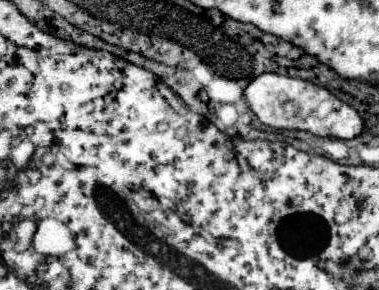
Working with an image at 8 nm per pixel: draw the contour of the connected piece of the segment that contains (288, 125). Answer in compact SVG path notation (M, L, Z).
M270 72L260 74L246 86L244 98L248 100L250 110L258 116L262 124L278 130L308 130L314 136L338 140L352 140L362 132L362 118L352 106L332 96L326 88L320 88L306 80Z

